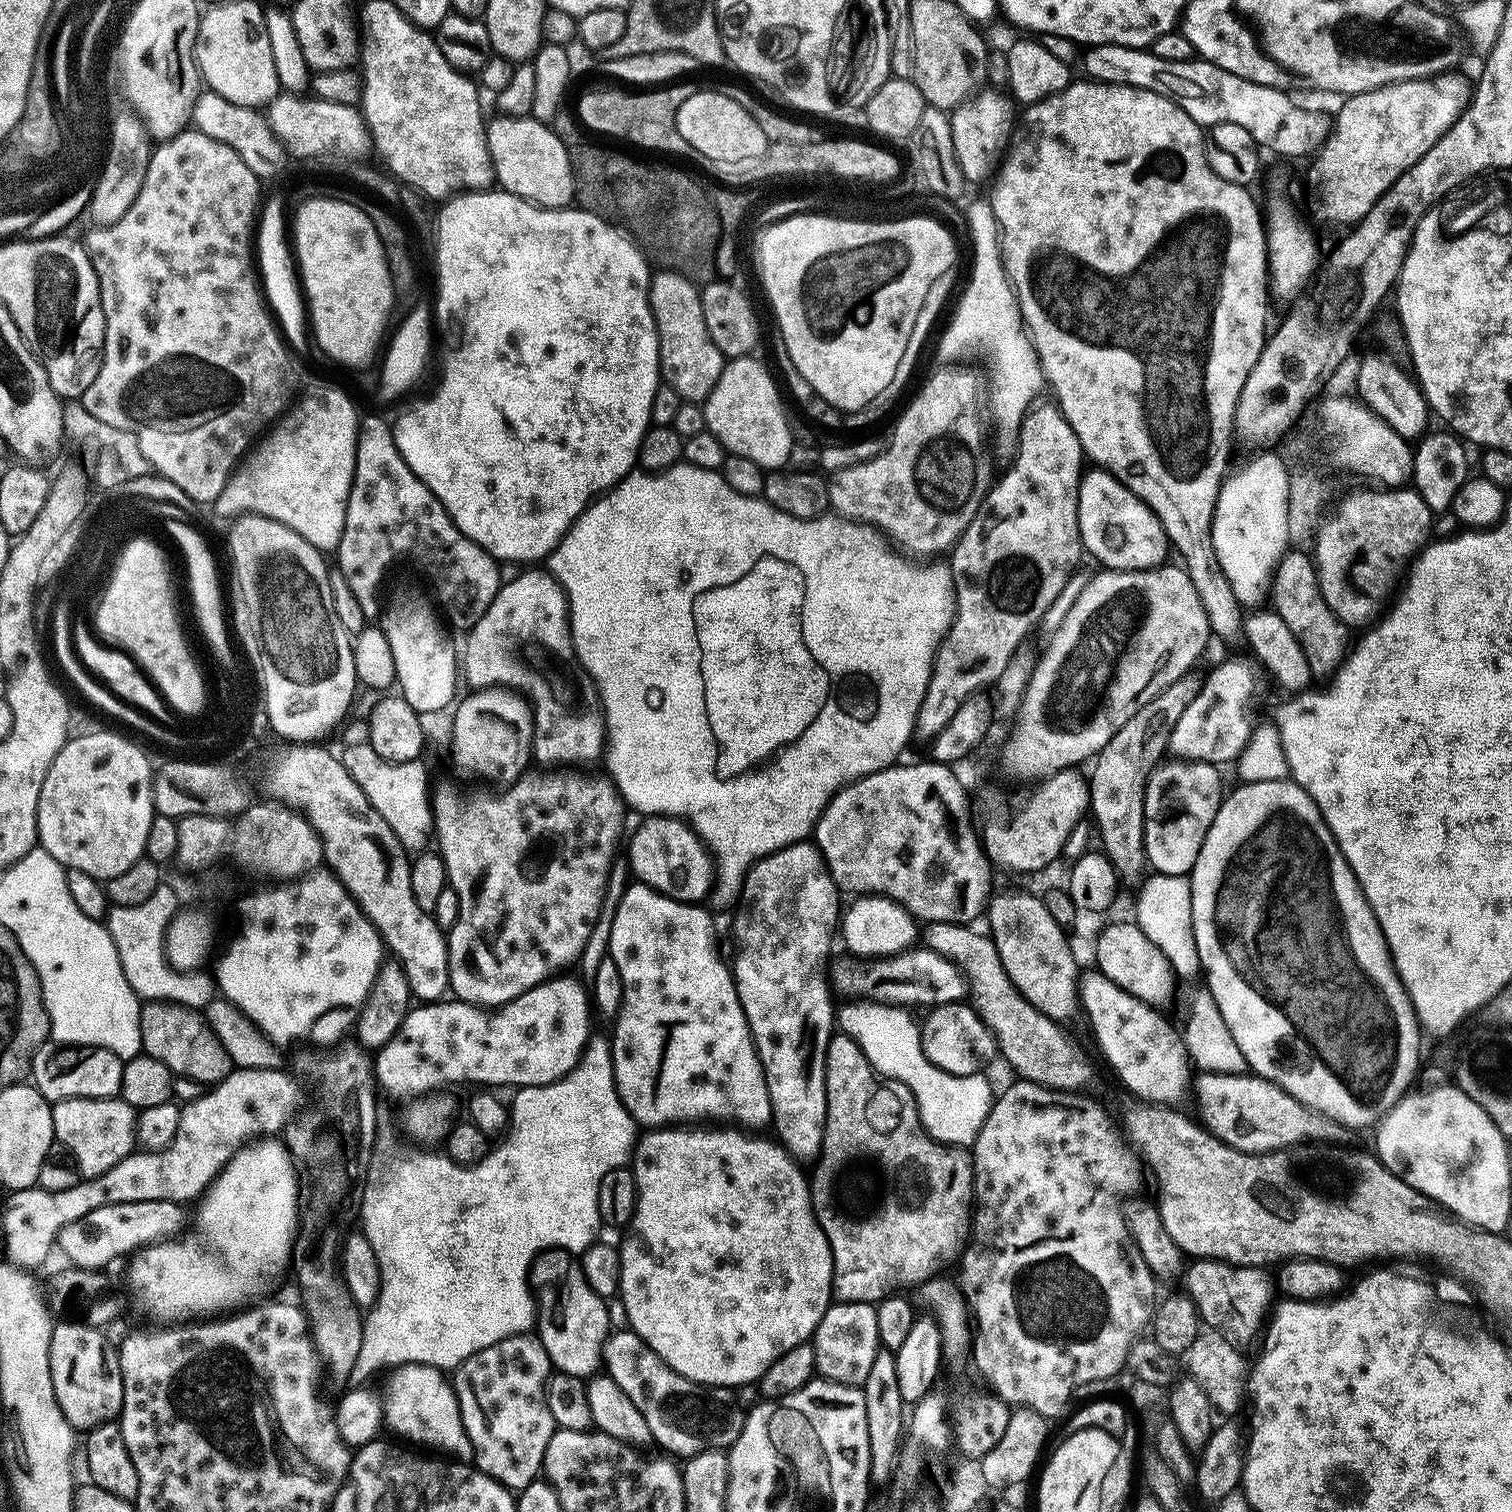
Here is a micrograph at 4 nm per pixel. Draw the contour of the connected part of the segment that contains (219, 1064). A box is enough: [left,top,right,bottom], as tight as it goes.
[140,1002,233,1086]

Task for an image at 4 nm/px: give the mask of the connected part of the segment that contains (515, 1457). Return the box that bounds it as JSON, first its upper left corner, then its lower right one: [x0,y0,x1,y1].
[451,1334,557,1490]

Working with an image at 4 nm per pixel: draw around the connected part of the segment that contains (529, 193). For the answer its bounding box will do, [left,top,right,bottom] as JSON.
[486,118,574,210]

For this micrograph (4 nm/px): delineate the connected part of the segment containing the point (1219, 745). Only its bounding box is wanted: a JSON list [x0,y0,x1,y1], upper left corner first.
[1168,660,1256,766]

